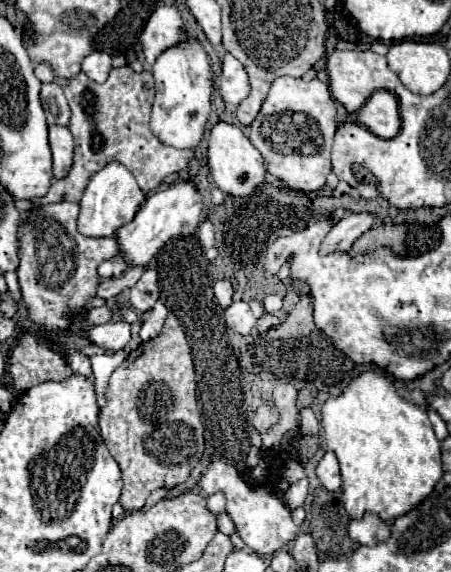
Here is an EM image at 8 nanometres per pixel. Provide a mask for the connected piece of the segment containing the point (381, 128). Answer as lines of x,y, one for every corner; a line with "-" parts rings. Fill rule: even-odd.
385,89
375,91
371,99
355,113
355,121
383,139
395,137
401,127
397,97

